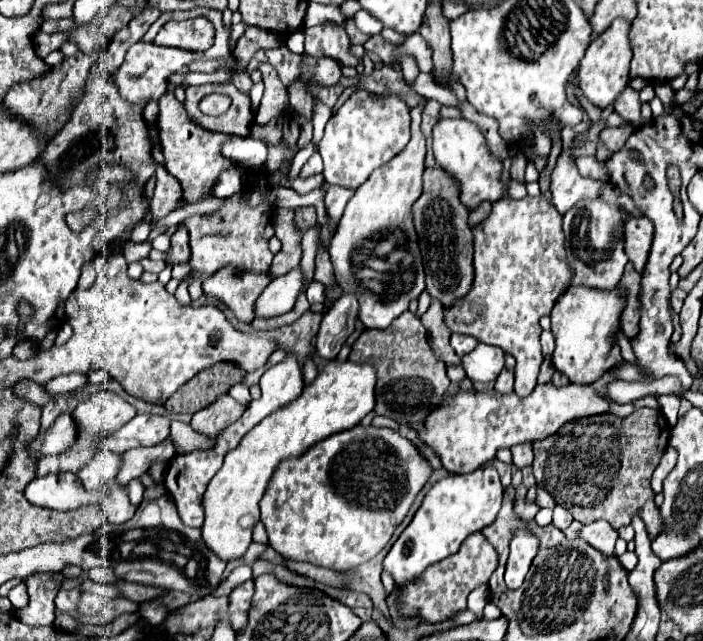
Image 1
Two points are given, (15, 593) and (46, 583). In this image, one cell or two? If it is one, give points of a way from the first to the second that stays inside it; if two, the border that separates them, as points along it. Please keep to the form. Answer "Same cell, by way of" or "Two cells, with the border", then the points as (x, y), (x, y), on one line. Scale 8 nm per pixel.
Two cells, with the border (15, 611), (22, 610), (22, 608), (25, 608), (28, 605), (28, 602), (30, 601), (30, 596), (28, 596), (28, 587), (26, 586), (25, 581)

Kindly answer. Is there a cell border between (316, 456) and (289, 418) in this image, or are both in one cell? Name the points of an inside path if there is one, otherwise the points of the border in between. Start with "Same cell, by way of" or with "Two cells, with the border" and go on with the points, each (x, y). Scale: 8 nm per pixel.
Two cells, with the border (276, 468), (283, 459), (298, 457), (300, 454), (307, 452), (310, 446), (325, 440), (328, 436), (333, 436), (338, 432), (345, 432), (346, 430)

